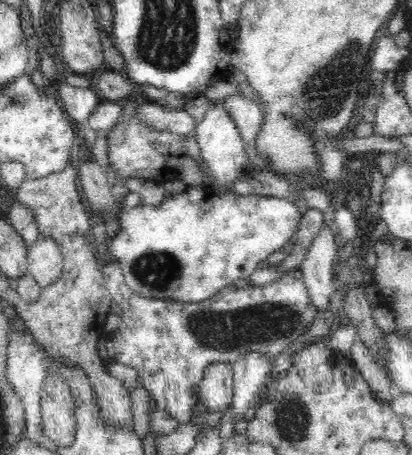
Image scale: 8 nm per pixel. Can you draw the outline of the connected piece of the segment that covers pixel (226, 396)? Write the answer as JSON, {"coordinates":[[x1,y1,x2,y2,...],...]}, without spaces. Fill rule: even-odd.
{"coordinates":[[213,363,205,370,205,378,201,380,204,404,213,412,224,411,233,400,233,365,229,363]]}

